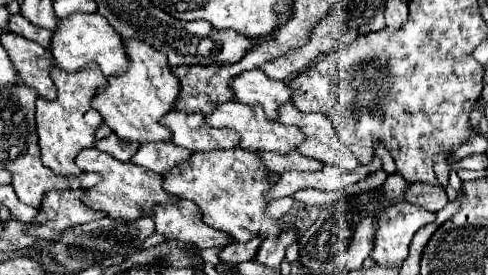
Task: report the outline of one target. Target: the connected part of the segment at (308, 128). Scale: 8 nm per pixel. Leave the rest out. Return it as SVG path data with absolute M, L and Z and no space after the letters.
M288 102L286 106L282 106L282 114L278 116L278 122L298 126L308 136L306 142L298 148L300 154L316 158L324 164L344 166L346 170L360 166L360 160L354 154L342 154L340 140L334 132L334 124L326 114L314 114L314 112L304 114L296 110L292 102Z

